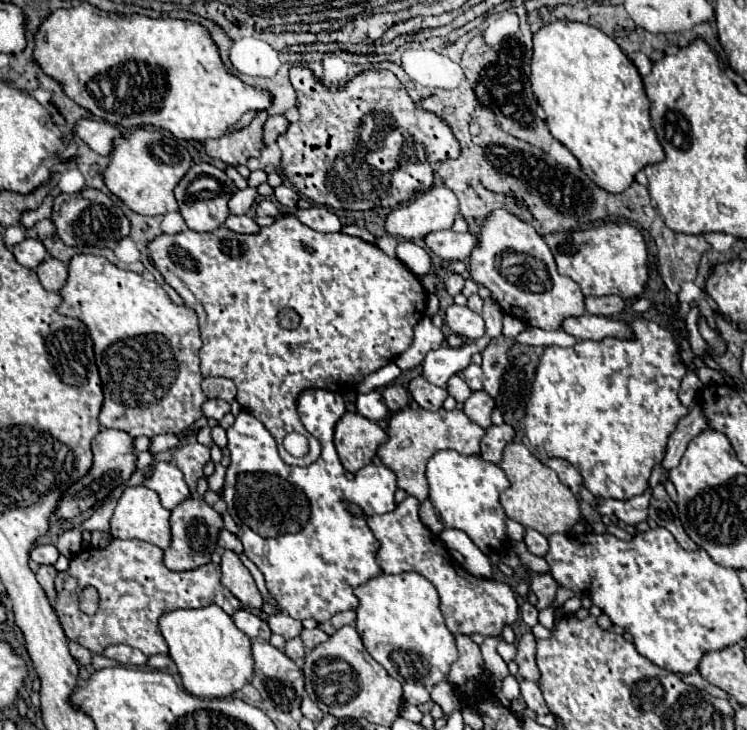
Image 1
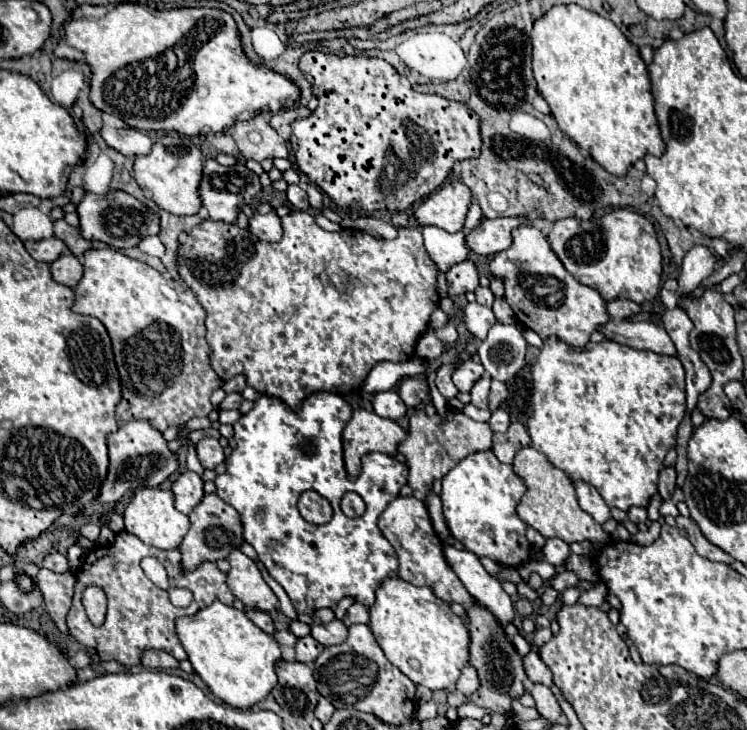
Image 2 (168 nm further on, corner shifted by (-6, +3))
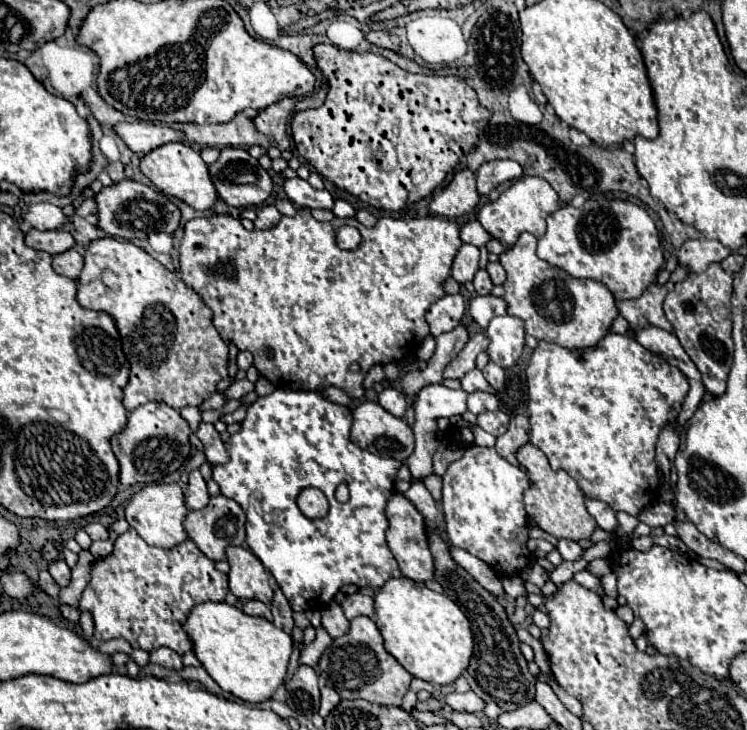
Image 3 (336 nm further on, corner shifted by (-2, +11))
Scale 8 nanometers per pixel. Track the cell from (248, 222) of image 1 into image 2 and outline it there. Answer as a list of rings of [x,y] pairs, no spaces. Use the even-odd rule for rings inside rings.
[[[271,210],[269,214],[255,214],[249,220],[249,228],[251,234],[255,234],[257,238],[265,240],[265,242],[279,242],[283,236],[283,228],[281,228],[281,218],[277,216],[275,210]]]

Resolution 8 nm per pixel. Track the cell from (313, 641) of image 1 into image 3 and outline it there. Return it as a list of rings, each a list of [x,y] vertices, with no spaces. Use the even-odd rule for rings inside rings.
[[[331,600],[325,608],[323,608],[323,618],[321,618],[321,626],[325,628],[325,632],[331,636],[331,638],[339,638],[347,632],[349,628],[349,620],[343,616],[343,610],[341,606]]]

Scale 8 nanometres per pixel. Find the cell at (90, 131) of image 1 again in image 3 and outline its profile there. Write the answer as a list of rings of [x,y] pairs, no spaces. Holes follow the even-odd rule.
[[[119,122],[119,124],[115,124],[113,130],[139,156],[151,152],[153,148],[157,148],[161,144],[183,140],[181,132],[175,132],[161,124],[147,126],[141,122]]]

